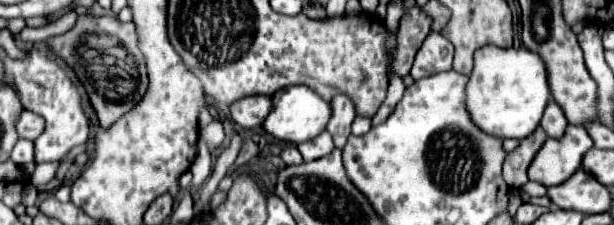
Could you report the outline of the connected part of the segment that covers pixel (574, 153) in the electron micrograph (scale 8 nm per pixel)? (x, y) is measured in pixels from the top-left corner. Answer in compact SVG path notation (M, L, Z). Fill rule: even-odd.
M568 125L560 139L546 139L528 167L528 179L542 183L544 187L564 183L574 171L578 171L584 153L592 149L588 131L580 125Z

